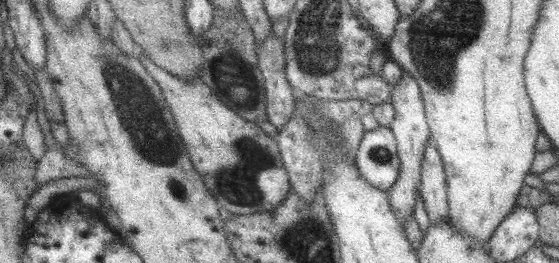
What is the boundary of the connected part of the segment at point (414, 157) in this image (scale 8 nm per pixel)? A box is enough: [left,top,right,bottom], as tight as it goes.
[384,71,430,224]

